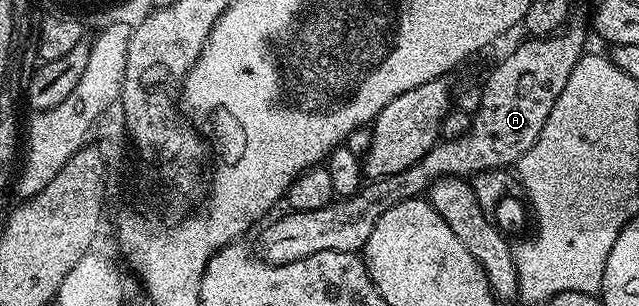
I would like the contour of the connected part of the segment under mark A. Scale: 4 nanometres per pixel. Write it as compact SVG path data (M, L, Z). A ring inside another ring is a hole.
M571 21L553 35L524 38L524 43L516 51L511 51L491 72L487 80L482 80L481 105L471 115L471 126L464 136L456 140L440 141L430 147L421 157L419 163L409 165L409 169L401 169L401 173L390 175L384 179L371 179L364 182L361 190L353 195L336 198L321 209L308 211L288 210L287 215L275 219L259 235L258 258L265 263L285 265L293 261L301 261L313 253L349 253L350 255L362 252L363 246L369 241L369 233L377 225L377 221L393 205L406 199L420 198L437 179L444 179L447 175L456 177L474 177L482 171L510 168L518 164L519 158L541 137L541 129L545 129L545 121L549 121L549 113L553 113L553 105L557 105L557 97L561 97L561 89L565 89L565 81L569 81L569 73L577 65L579 58L588 50L587 31L581 24Z

